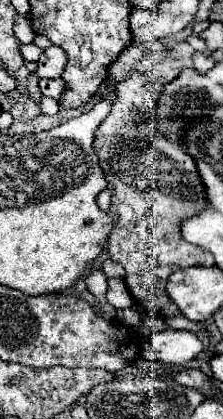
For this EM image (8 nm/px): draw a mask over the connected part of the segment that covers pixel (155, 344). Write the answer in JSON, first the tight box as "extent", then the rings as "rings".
{"extent":[140,329,204,367],"rings":[[[166,329],[153,333],[144,341],[140,356],[146,360],[156,360],[164,365],[182,367],[190,359],[196,359],[204,351],[202,341],[190,331]]]}

